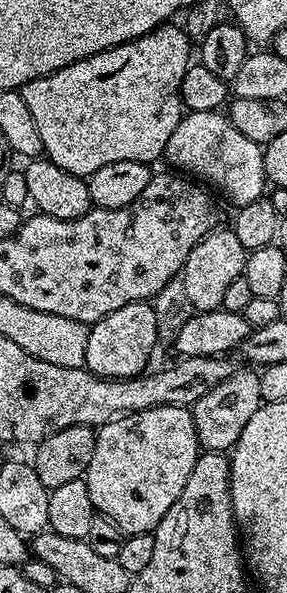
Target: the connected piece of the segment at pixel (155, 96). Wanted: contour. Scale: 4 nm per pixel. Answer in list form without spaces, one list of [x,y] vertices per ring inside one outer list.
[[[168,23],[158,25],[151,33],[97,55],[89,55],[77,63],[69,63],[69,67],[61,67],[61,71],[53,71],[24,85],[21,90],[23,99],[36,123],[46,160],[57,163],[61,171],[69,171],[84,179],[109,163],[155,163],[155,160],[160,160],[169,143],[169,135],[173,135],[177,123],[185,115],[183,97],[179,92],[181,79],[185,79],[185,71],[192,61],[193,45],[191,49],[186,31],[178,29],[175,23]]]

